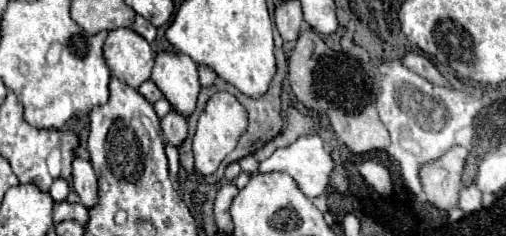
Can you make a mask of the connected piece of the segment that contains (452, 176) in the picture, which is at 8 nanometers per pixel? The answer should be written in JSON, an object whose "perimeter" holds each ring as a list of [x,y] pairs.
{"perimeter":[[[464,147],[450,149],[438,161],[422,167],[420,179],[424,193],[432,205],[450,211],[458,205],[458,191],[462,187],[462,169],[468,151]]]}

